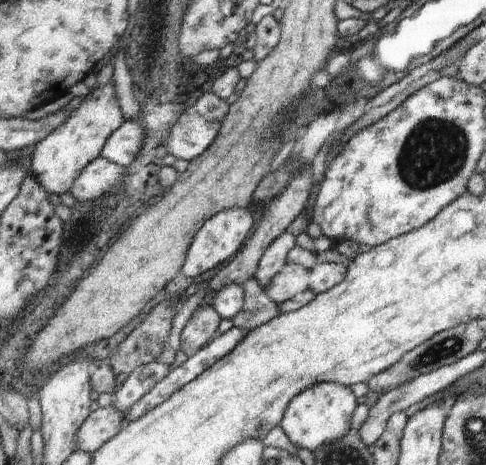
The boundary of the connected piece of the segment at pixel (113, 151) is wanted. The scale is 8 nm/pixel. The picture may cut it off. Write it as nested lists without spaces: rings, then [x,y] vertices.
[[[126,121],[106,139],[101,156],[127,168],[140,154],[144,139],[144,127],[138,122]]]

